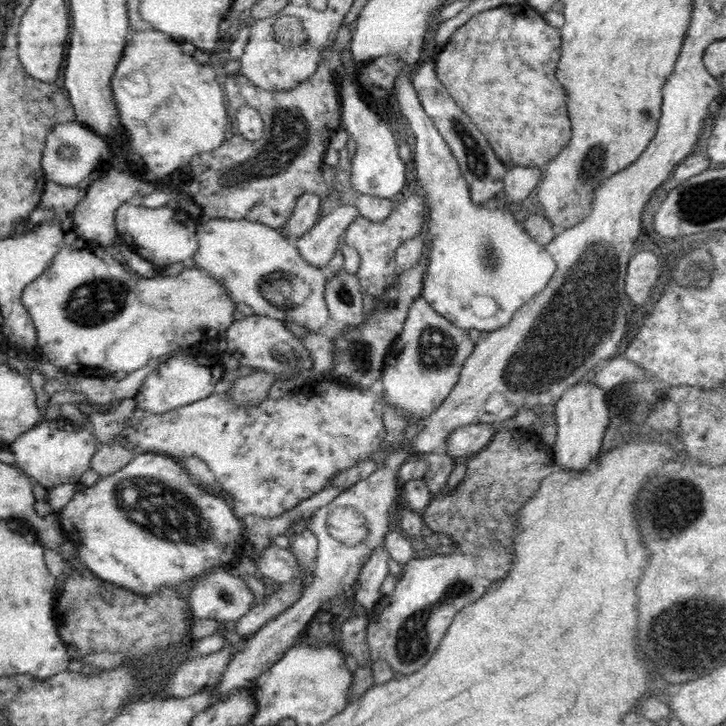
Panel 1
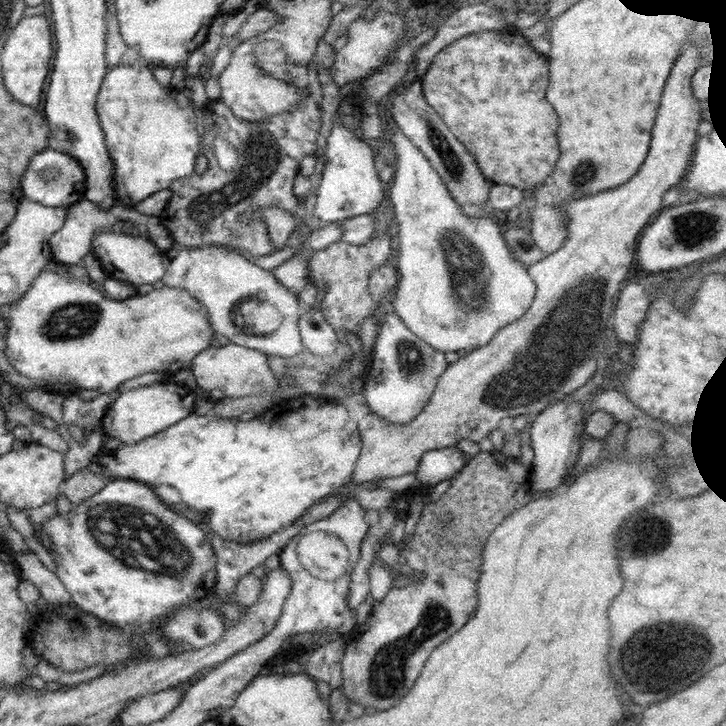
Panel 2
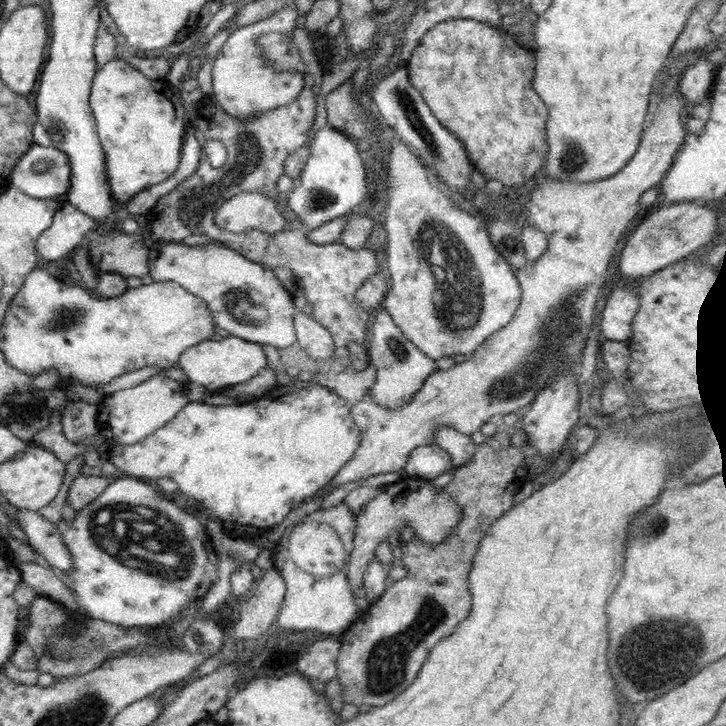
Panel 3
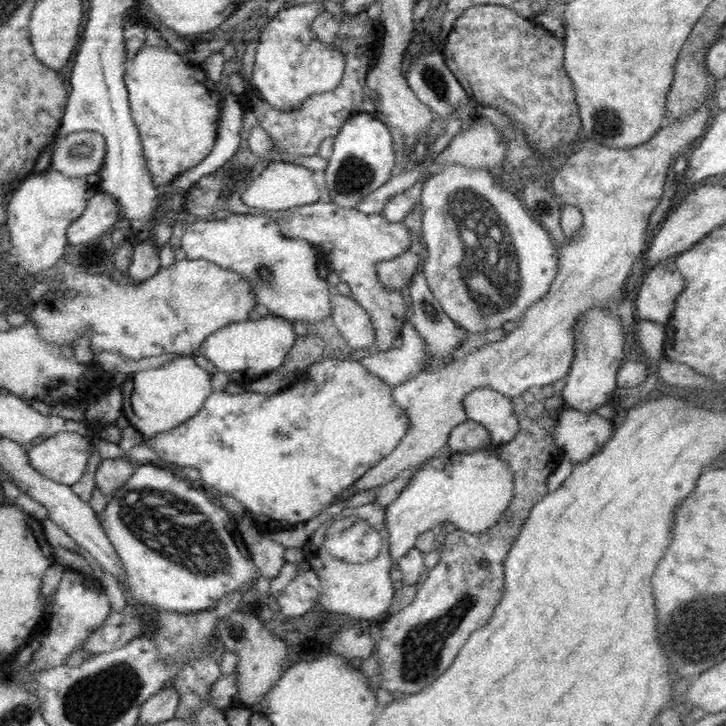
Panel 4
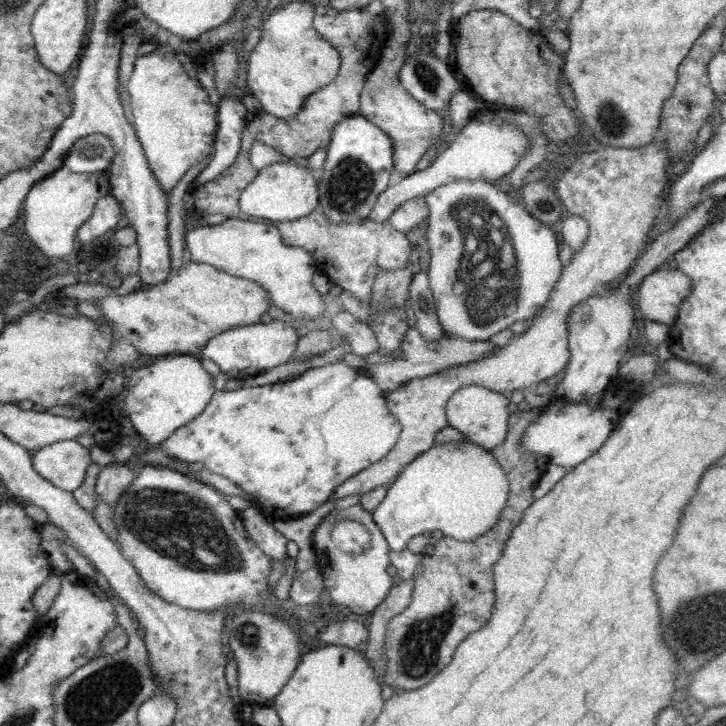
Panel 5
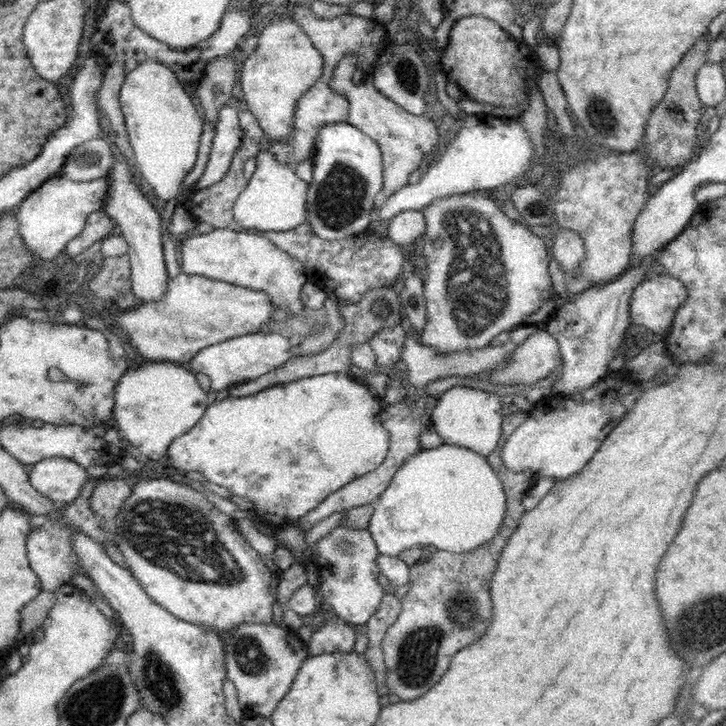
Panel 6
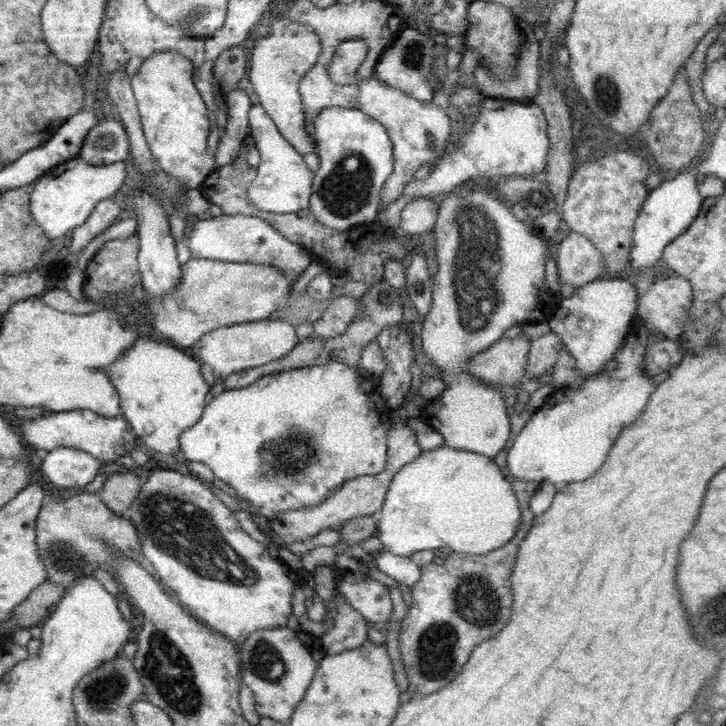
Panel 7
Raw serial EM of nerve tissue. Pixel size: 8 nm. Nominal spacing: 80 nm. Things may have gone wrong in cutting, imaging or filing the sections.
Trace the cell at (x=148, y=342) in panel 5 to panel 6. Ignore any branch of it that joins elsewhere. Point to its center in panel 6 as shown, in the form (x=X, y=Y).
(x=197, y=312)

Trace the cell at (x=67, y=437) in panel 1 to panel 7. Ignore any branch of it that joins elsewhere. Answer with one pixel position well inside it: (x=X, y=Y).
(x=67, y=467)

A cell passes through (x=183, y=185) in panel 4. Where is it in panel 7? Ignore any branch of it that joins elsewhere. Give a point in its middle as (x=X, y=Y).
(x=238, y=130)

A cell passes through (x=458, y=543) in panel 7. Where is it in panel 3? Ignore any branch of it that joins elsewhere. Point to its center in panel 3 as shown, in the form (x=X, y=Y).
(x=431, y=514)

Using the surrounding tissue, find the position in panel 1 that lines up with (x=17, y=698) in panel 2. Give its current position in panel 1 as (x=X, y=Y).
(x=45, y=678)

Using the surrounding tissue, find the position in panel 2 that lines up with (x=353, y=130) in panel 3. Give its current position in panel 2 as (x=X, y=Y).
(x=367, y=139)

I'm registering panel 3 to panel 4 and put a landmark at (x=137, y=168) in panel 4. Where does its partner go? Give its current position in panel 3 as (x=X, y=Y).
(x=104, y=187)

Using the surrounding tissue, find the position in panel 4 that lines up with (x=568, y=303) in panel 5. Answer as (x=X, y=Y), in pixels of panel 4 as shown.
(x=568, y=302)

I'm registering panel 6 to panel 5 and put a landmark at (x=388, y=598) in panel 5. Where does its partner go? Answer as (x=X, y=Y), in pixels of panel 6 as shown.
(x=382, y=606)

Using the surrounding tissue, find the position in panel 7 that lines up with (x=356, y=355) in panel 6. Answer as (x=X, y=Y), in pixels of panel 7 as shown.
(x=359, y=349)

